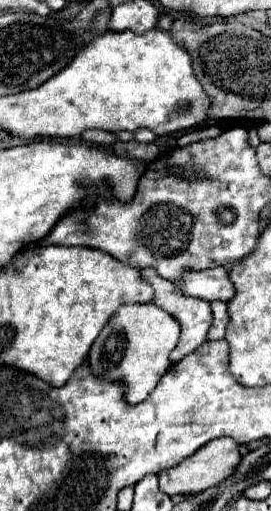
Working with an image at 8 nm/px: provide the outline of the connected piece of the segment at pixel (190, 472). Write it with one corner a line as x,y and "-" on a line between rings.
218,437
208,441
206,445
202,445
192,457
182,459
176,467
160,471
160,489
168,495
194,495
200,493
208,487
218,485
220,481
232,477
240,465
242,453
240,453
240,445
232,439
232,437

